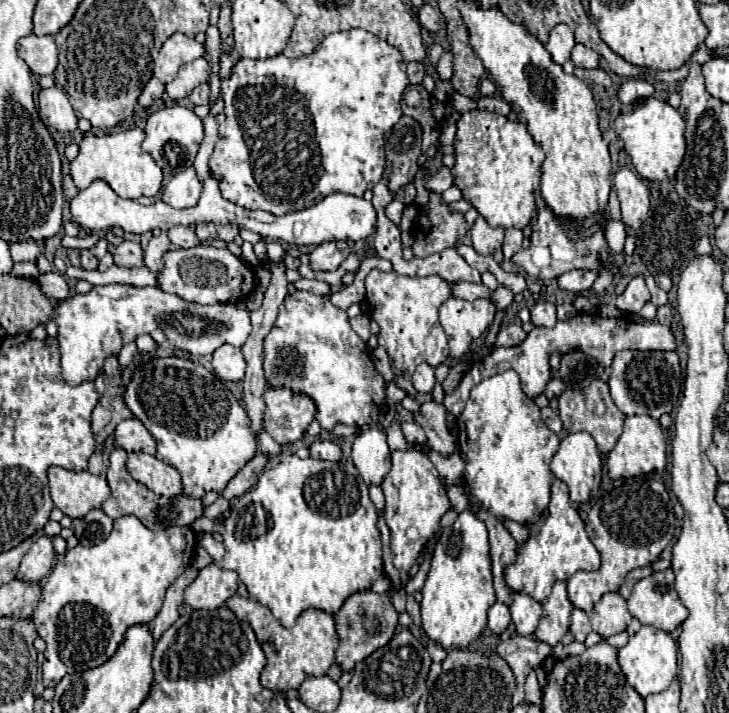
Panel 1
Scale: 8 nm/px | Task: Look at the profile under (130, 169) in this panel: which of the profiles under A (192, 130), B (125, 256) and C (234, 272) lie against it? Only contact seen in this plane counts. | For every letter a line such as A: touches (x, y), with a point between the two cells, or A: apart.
A: touches (150, 154)
B: apart
C: apart

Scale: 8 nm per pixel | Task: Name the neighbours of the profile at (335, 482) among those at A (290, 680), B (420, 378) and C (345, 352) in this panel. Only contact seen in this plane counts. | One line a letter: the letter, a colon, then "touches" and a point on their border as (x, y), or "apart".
A: touches (297, 617)
B: apart
C: apart

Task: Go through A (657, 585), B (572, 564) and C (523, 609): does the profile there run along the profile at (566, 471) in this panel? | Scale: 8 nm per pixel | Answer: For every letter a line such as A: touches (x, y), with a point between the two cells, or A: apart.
A: apart
B: touches (568, 490)
C: apart

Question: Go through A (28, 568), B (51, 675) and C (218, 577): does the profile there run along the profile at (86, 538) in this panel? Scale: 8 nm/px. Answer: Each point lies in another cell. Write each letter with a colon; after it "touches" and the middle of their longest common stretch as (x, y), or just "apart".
A: apart
B: touches (101, 541)
C: apart

